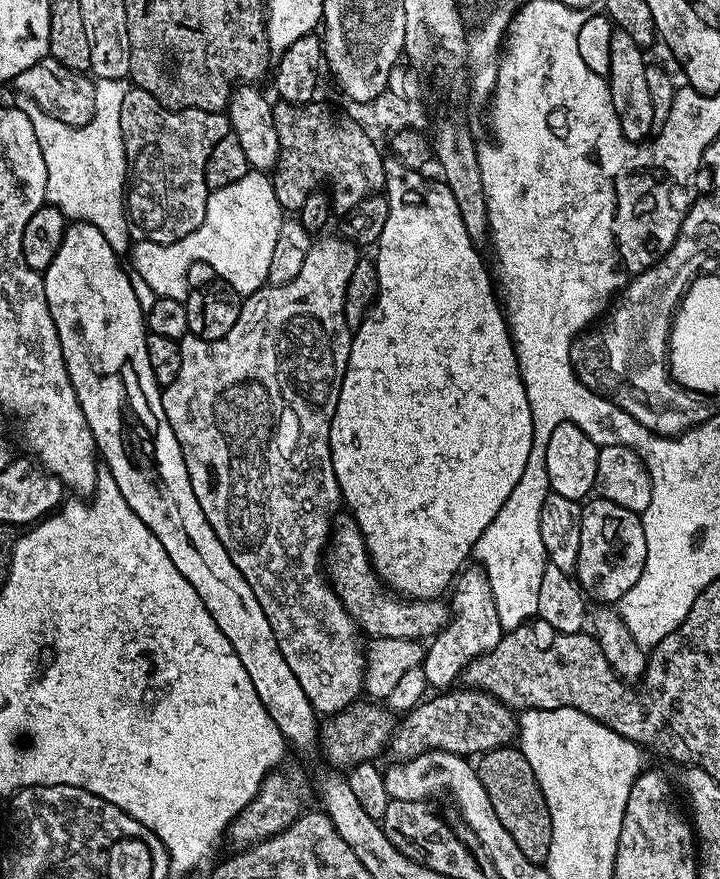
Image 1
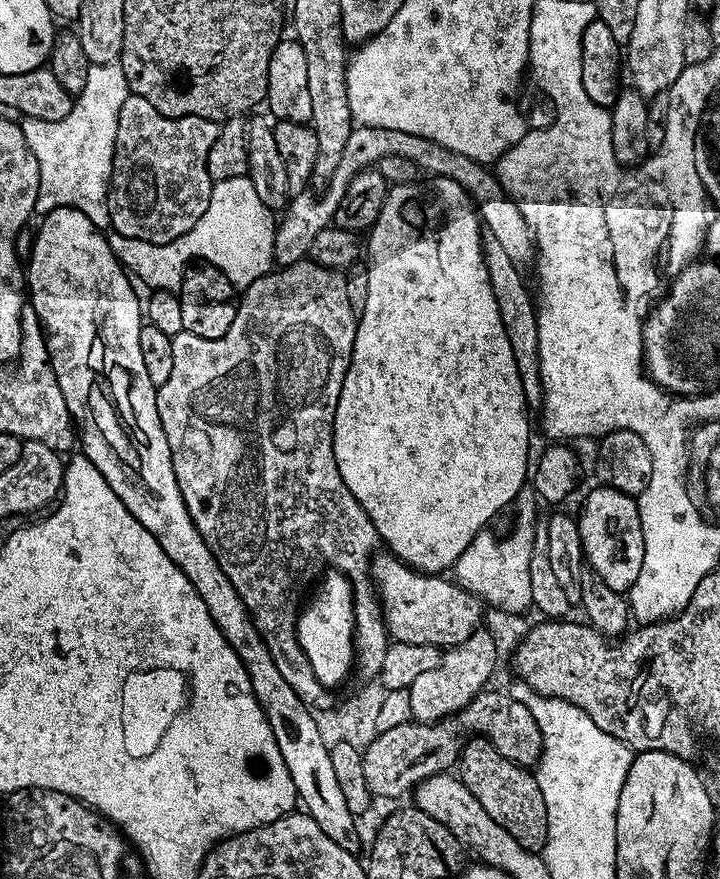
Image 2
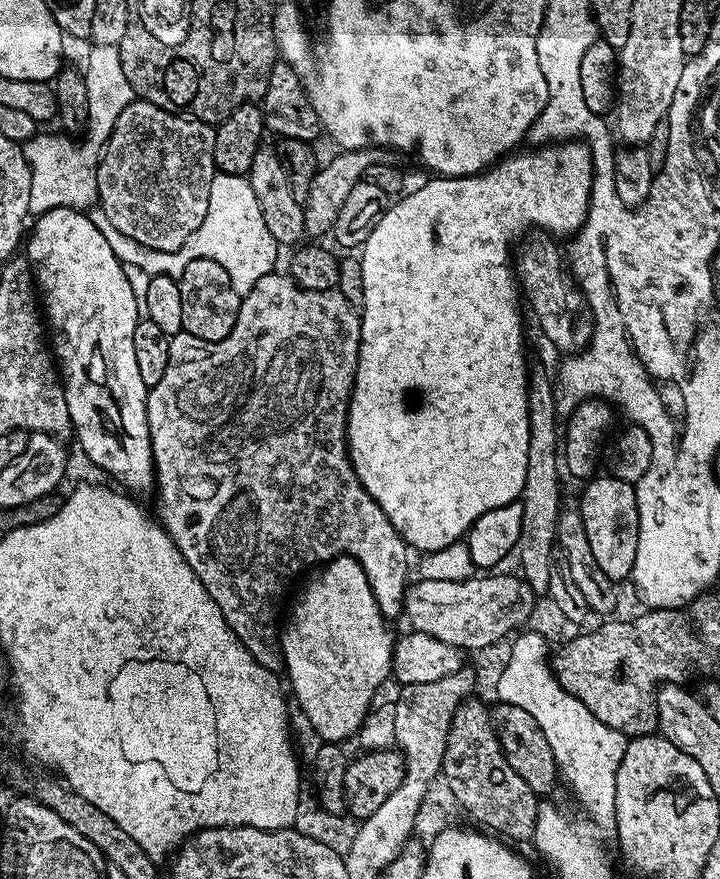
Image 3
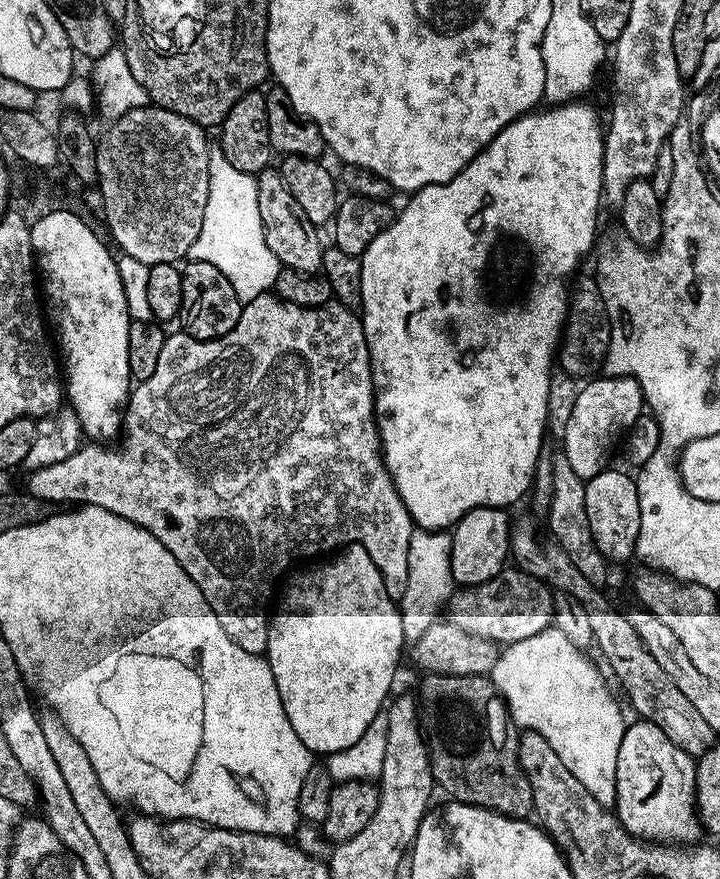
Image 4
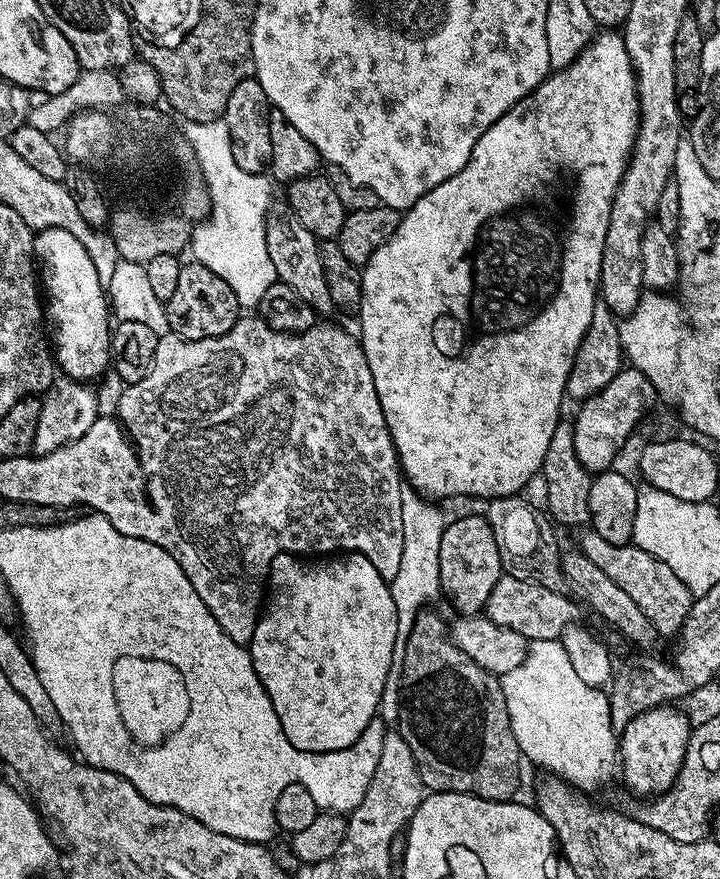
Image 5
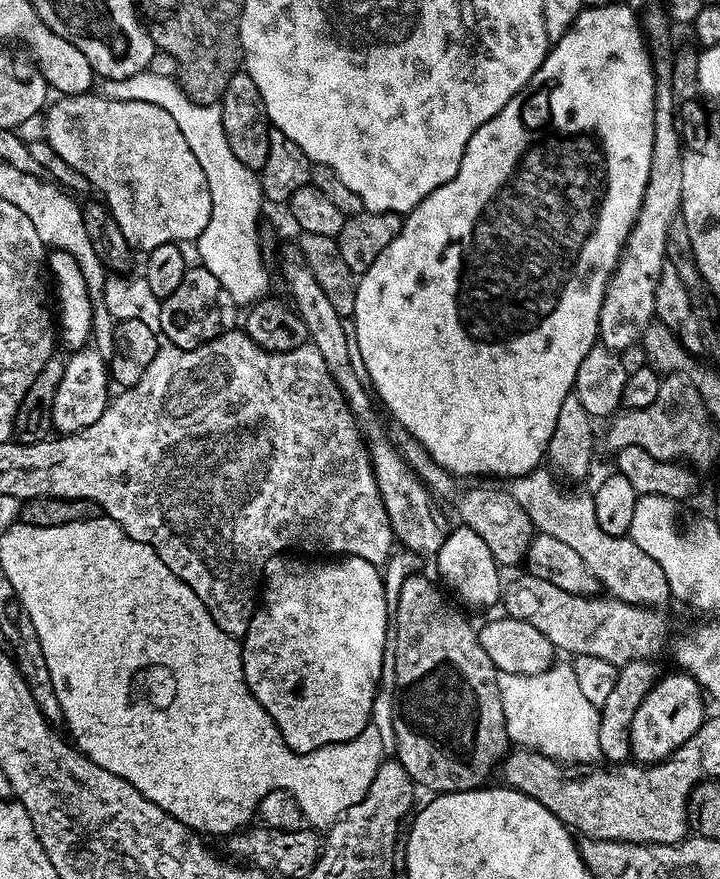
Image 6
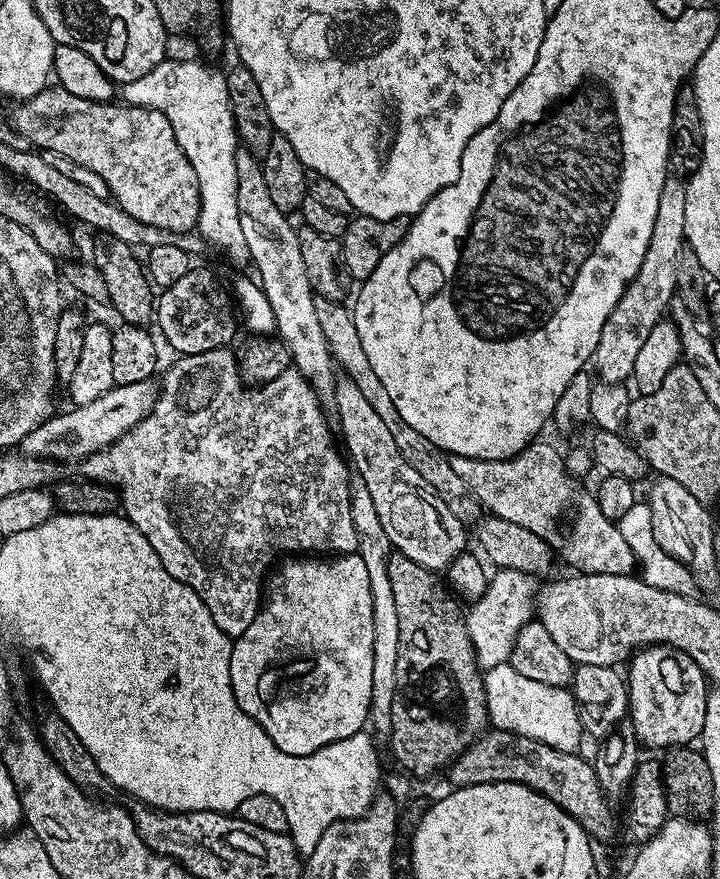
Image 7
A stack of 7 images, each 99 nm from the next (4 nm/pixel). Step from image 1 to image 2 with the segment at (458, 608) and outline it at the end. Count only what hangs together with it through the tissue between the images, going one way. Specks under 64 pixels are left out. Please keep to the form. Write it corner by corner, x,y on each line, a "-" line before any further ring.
478,630
466,638
466,642
455,644
441,655
434,670
426,670
419,678
414,678
407,688
410,696
411,719
421,724
435,724
445,716
461,712
470,701
489,687
492,671
498,663
495,656
494,638
487,630

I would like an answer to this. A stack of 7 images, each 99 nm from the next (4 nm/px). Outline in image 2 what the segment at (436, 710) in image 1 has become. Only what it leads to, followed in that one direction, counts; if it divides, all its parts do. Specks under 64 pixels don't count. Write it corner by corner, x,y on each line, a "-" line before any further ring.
511,691
479,692
461,712
454,716
445,716
443,720
437,720
435,724
421,724
419,722
407,722
391,727
385,732
378,732
377,736
363,750
362,774
366,774
366,786
372,792
373,797
384,800
396,800
413,791
416,785
425,780
427,776
436,776
438,773
451,769
460,759
460,751
464,749
466,738
483,738
489,740
506,758
516,761
521,768
535,769
540,762
540,755
544,749
544,739
538,730
538,722
534,722
534,714
518,698
512,696

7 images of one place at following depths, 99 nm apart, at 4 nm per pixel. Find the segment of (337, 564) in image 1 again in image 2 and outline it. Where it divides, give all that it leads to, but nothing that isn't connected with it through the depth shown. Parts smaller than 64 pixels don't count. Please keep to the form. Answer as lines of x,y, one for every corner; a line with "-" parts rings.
391,554
375,555
370,565
373,585
384,609
389,637
397,644
429,644
441,650
466,642
482,624
482,604
467,588
440,574
418,572

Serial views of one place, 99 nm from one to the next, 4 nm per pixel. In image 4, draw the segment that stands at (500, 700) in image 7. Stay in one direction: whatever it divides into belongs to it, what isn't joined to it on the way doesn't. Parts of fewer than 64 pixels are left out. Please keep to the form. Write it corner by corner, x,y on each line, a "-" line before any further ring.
549,626
522,642
507,645
501,651
496,665
492,667
490,679
500,697
508,706
508,715
512,717
517,729
537,732
550,742
554,754
562,758
566,770
598,798
602,807
611,809
616,802
616,771
618,770
618,746
626,727
626,719
620,713
620,704
612,697
604,676
587,660
588,657
578,646
574,646
562,630

